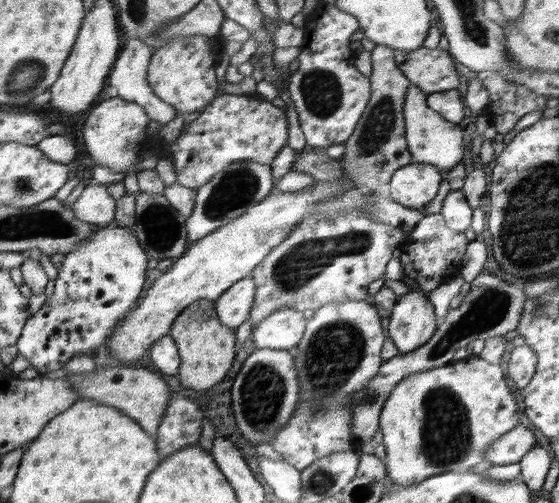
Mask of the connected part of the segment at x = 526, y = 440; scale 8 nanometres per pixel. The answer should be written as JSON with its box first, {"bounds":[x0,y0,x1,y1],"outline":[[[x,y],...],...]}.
{"bounds":[484,425,535,465],"outline":[[[518,425],[495,440],[485,450],[484,459],[495,465],[518,462],[535,445],[533,432],[523,425]]]}

